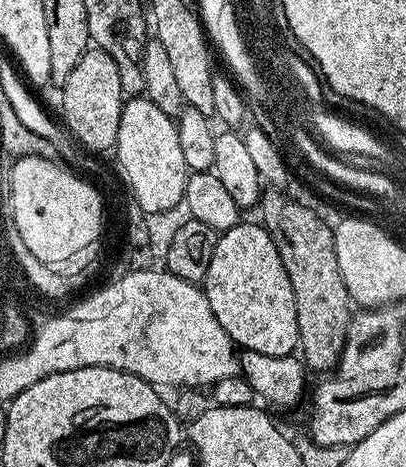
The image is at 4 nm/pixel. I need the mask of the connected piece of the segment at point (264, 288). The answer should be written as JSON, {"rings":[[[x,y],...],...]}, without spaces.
{"rings":[[[239,223],[218,236],[215,251],[211,255],[211,265],[207,267],[203,290],[215,319],[230,336],[234,346],[244,351],[259,351],[259,355],[287,357],[298,348],[295,295],[291,291],[291,279],[287,279],[287,271],[283,271],[283,259],[279,259],[279,251],[275,251],[275,243],[271,243],[271,235],[265,226],[260,223],[245,224]]]}

